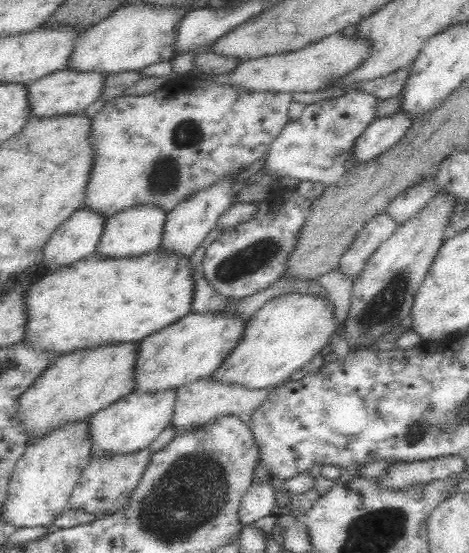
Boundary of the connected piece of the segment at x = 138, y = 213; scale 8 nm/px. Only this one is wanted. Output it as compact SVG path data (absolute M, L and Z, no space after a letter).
M140 203L124 207L106 219L96 252L106 257L127 257L154 250L162 245L166 218L167 212L156 204Z

